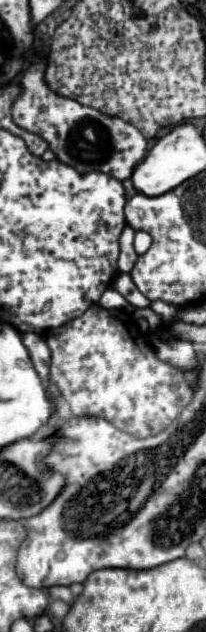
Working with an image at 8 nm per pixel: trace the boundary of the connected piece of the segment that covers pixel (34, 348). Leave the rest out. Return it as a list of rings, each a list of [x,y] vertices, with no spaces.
[[[23,334],[23,344],[31,354],[33,366],[37,370],[37,374],[43,378],[45,386],[47,386],[47,378],[49,378],[49,362],[51,362],[51,350],[47,346],[47,342],[39,336],[39,334]]]

